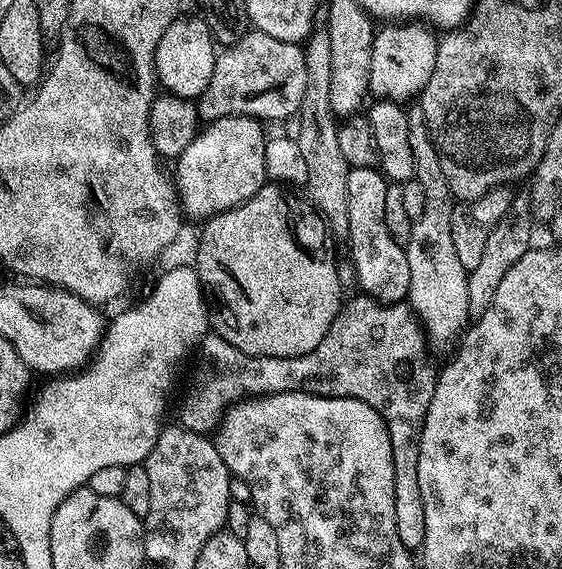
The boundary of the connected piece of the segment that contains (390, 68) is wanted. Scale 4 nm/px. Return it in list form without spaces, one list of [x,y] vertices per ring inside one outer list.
[[[399,20],[394,24],[383,24],[376,29],[373,40],[373,56],[369,60],[369,90],[381,100],[406,103],[406,98],[422,95],[429,76],[433,76],[433,64],[437,64],[439,38],[430,25],[419,20]]]

